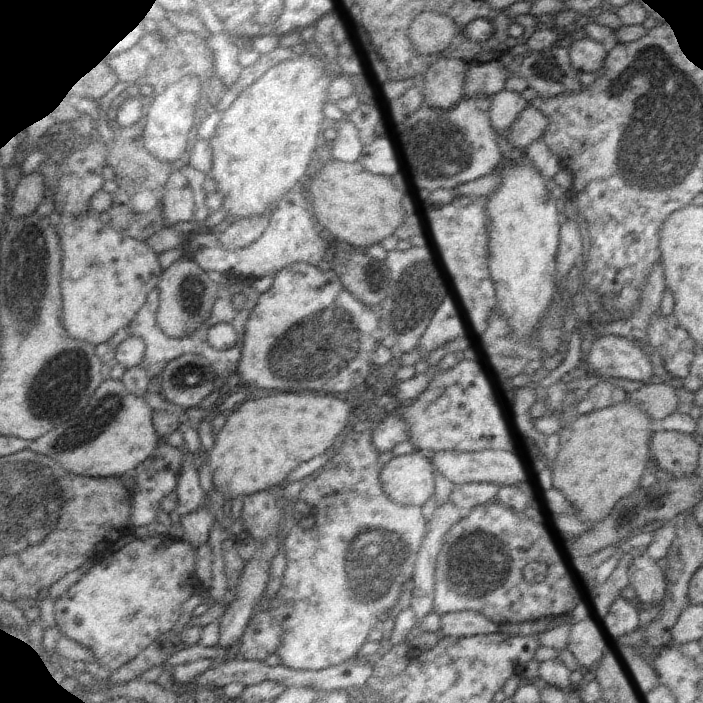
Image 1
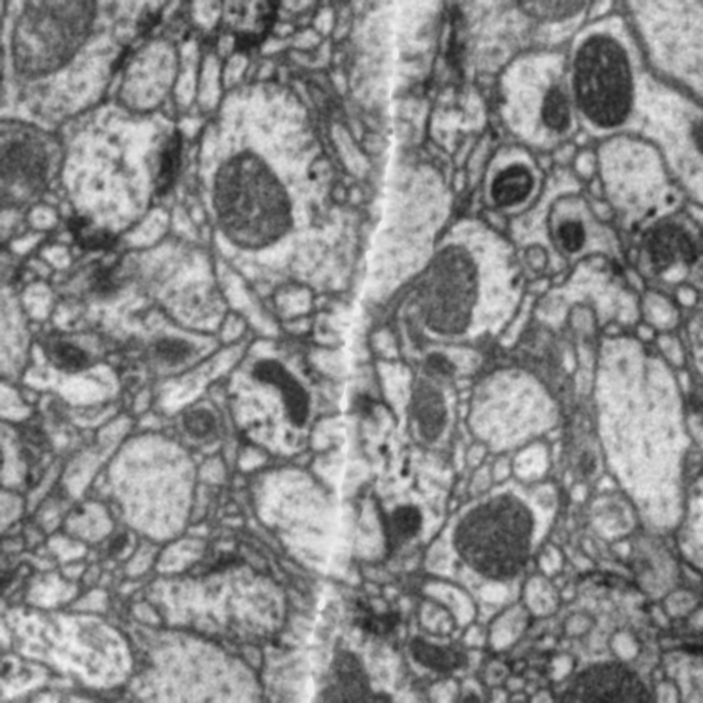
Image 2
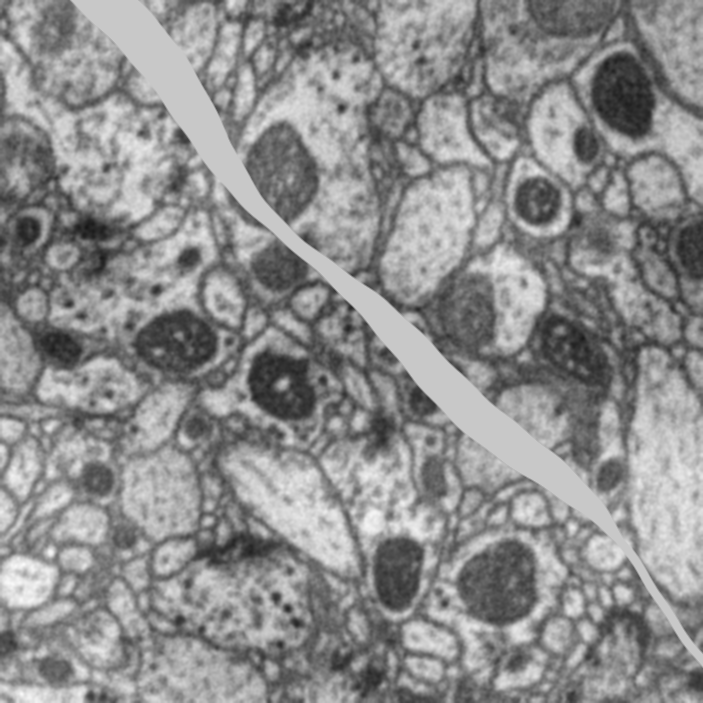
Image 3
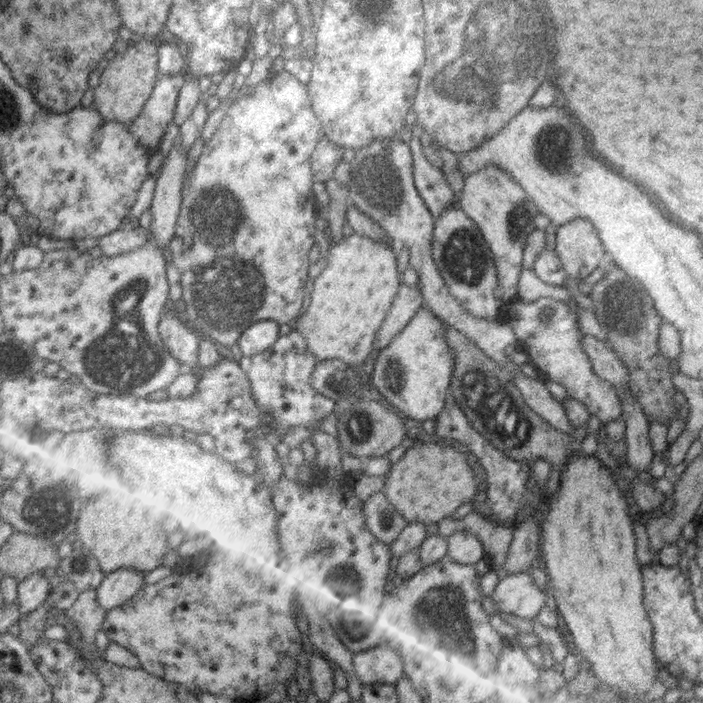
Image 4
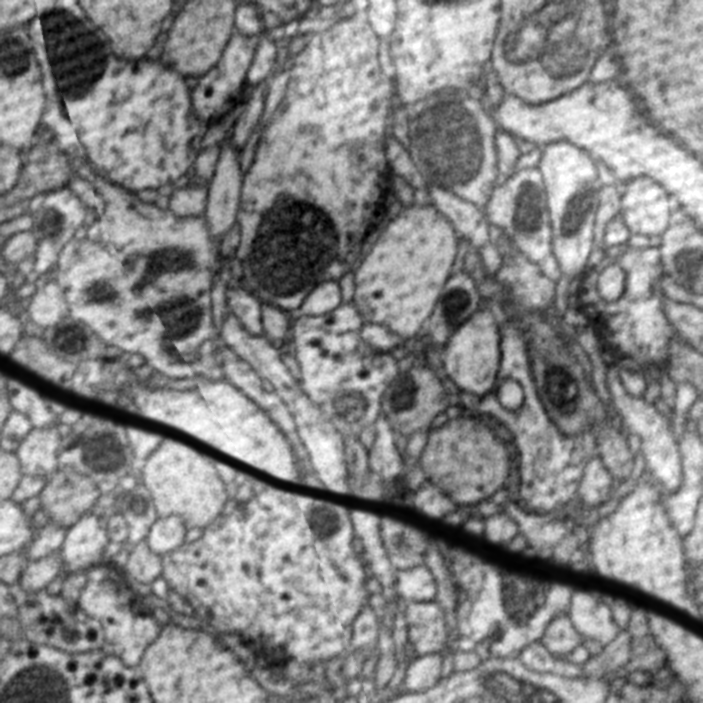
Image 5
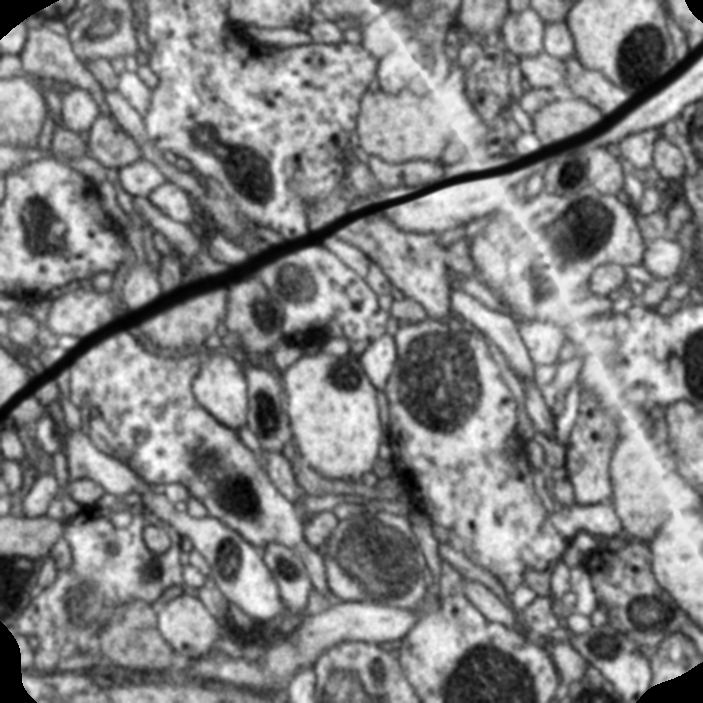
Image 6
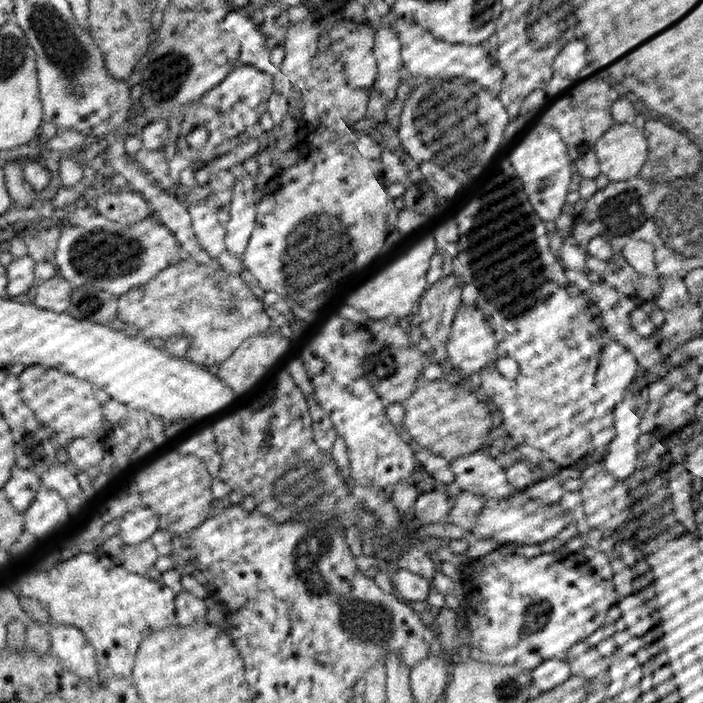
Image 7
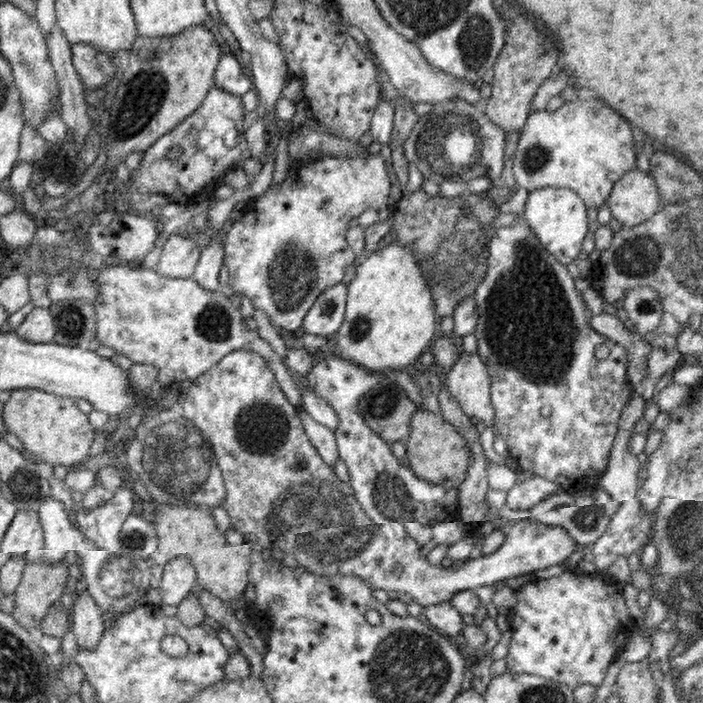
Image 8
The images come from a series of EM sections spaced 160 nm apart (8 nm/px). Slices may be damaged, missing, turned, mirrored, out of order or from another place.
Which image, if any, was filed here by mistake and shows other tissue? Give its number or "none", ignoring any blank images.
none

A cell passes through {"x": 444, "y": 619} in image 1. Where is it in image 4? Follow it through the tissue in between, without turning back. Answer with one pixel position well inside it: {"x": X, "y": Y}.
{"x": 124, "y": 239}

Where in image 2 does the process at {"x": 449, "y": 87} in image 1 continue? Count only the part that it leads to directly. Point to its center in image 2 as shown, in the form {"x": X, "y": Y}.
{"x": 540, "y": 595}

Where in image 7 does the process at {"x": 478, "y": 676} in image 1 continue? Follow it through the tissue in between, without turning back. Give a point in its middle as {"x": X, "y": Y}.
{"x": 77, "y": 94}

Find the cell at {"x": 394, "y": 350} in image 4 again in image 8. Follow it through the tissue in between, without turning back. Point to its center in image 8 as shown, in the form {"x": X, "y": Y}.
{"x": 469, "y": 383}

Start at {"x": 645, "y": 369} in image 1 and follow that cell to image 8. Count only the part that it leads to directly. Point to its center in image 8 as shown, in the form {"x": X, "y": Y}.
{"x": 179, "y": 578}

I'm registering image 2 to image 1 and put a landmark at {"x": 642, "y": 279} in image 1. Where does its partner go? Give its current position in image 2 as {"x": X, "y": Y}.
{"x": 242, "y": 622}

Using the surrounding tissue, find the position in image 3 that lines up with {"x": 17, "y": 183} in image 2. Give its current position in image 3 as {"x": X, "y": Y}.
{"x": 14, "y": 183}

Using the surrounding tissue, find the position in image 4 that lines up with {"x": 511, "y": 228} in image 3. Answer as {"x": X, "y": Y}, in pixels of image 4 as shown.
{"x": 435, "y": 283}

